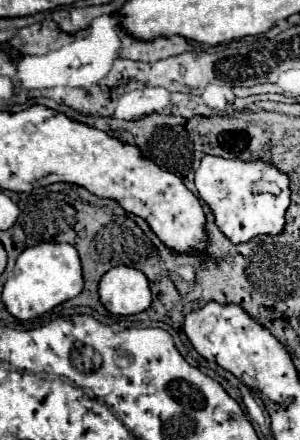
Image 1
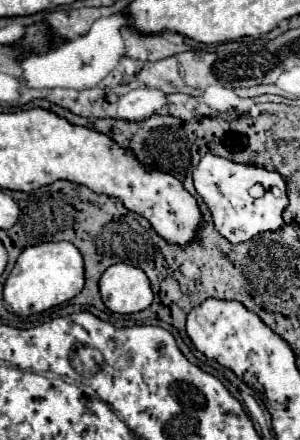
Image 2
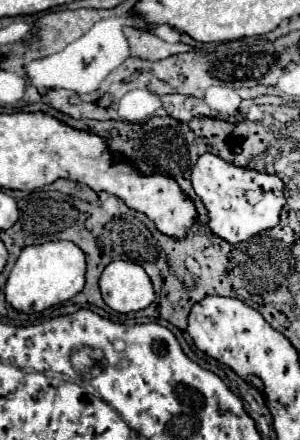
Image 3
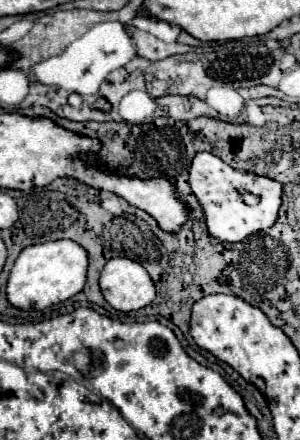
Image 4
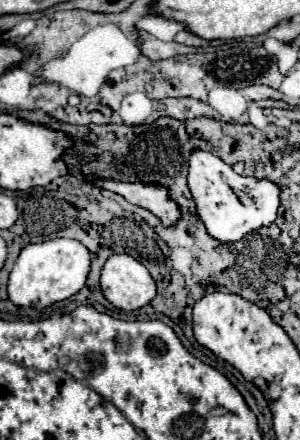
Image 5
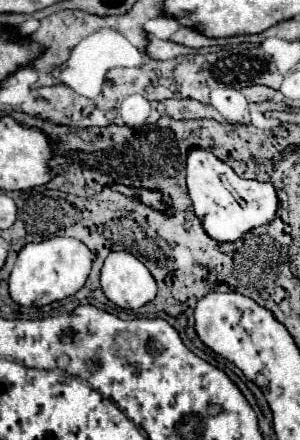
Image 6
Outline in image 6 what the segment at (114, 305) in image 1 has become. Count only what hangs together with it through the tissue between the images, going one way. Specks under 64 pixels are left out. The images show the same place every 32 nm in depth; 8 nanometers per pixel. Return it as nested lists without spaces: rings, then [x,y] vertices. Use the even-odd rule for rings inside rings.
[[[112,252],[102,266],[102,292],[124,310],[136,310],[156,296],[156,282],[148,268],[128,252]]]

